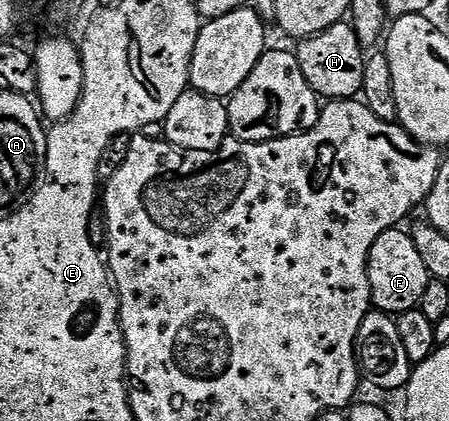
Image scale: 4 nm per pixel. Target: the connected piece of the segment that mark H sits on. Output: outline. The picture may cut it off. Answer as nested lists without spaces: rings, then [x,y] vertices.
[[[341,21],[325,31],[301,39],[297,47],[300,48],[295,48],[294,54],[298,57],[298,65],[302,65],[302,77],[306,77],[317,96],[328,101],[356,99],[363,92],[366,51],[360,46],[351,22]]]

